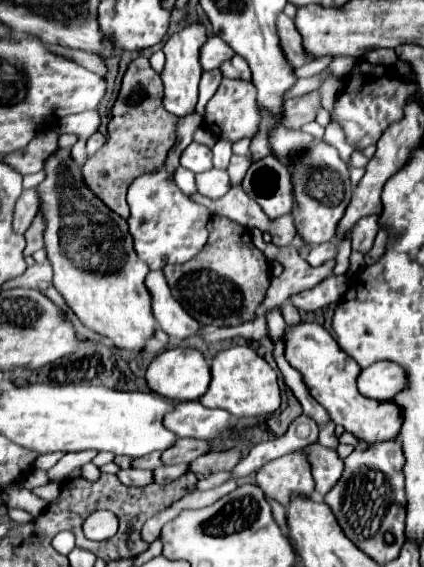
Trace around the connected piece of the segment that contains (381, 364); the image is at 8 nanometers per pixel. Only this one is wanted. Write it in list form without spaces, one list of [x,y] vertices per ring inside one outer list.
[[[378,361],[362,369],[358,377],[358,389],[364,397],[378,401],[394,401],[396,393],[402,393],[408,387],[408,375],[404,367],[392,361]]]

